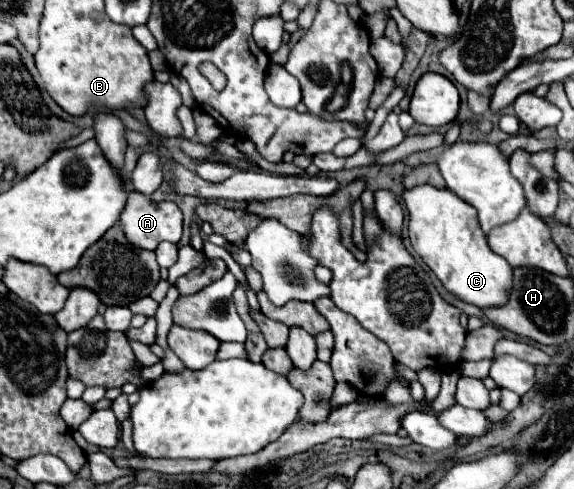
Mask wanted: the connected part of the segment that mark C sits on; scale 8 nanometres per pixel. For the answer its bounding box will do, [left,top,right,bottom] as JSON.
[402,185,512,309]

